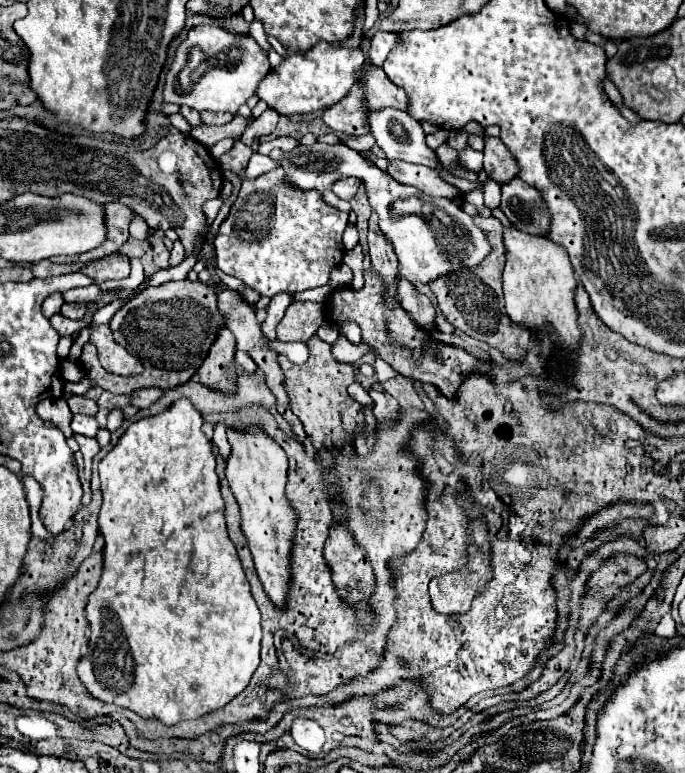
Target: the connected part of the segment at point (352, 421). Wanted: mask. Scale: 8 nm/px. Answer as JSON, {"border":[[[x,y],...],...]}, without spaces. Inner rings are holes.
{"border":[[[316,335],[310,337],[306,345],[310,357],[302,365],[294,365],[278,355],[278,363],[284,371],[282,385],[290,397],[290,407],[302,421],[304,431],[312,441],[316,453],[320,455],[320,459],[324,459],[324,463],[330,463],[332,455],[348,445],[350,437],[354,437],[356,431],[364,425],[364,415],[360,413],[362,405],[346,393],[346,387],[354,381],[354,367],[348,363],[338,363],[330,353],[330,345]],[[326,437],[330,439],[330,443],[326,443]]]}

